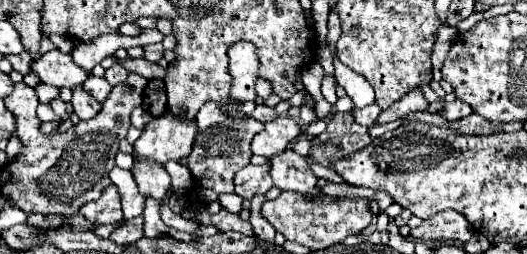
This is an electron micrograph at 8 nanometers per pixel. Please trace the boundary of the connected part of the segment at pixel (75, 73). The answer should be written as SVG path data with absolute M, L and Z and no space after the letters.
M58 49L48 51L48 53L40 55L38 59L34 59L32 71L38 73L40 81L54 85L54 87L68 87L68 89L82 85L90 77L90 73L86 69L78 67L72 61L72 55L60 53Z

